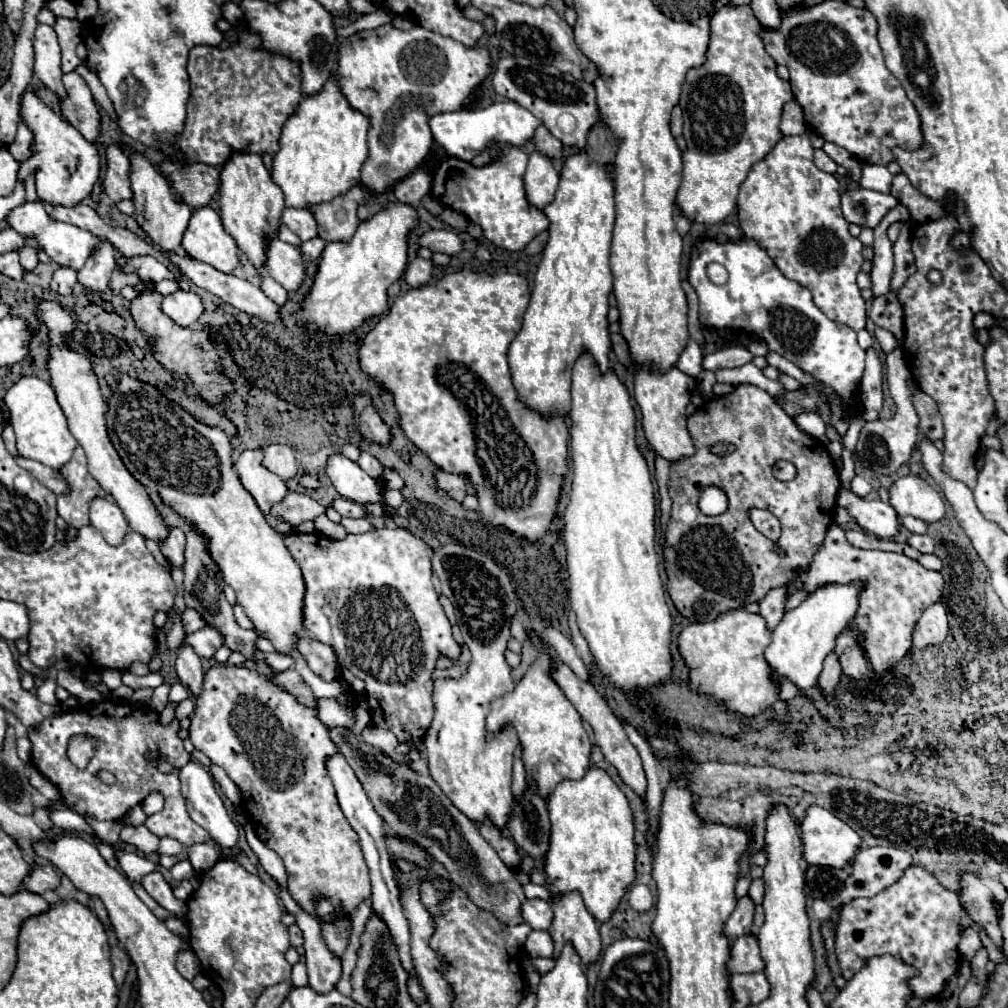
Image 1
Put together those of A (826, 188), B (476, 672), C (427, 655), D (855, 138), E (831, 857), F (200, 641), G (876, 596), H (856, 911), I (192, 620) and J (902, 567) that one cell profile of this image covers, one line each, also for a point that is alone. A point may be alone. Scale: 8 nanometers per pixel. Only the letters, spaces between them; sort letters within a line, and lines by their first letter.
A
B
C
D
E
F
G J
H
I

